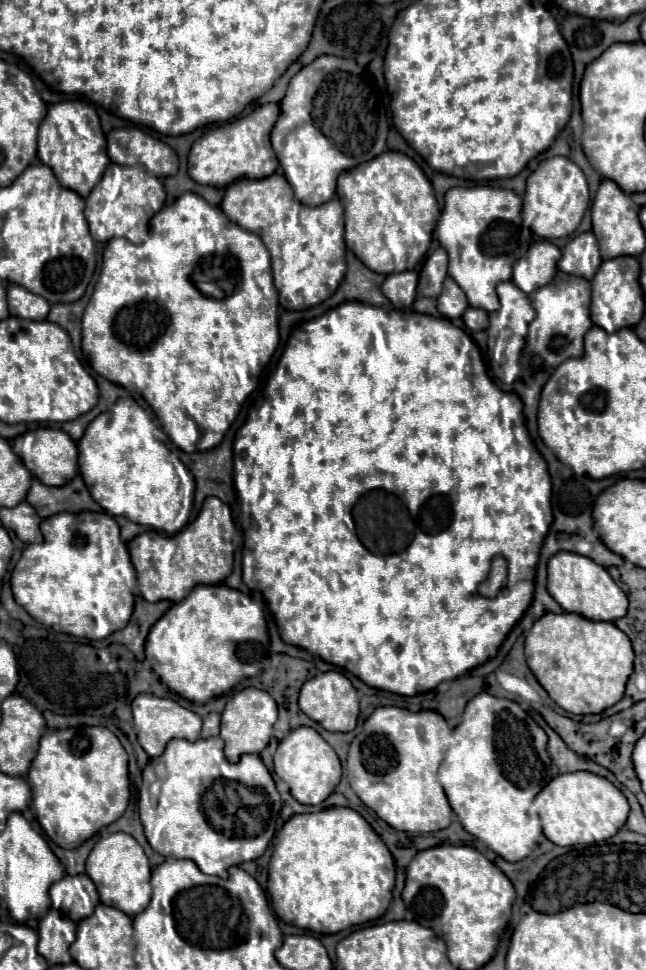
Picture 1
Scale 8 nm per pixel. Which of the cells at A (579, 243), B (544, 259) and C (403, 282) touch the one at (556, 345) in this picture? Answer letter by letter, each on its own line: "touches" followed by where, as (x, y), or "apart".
A: touches (574, 275)
B: touches (544, 285)
C: apart

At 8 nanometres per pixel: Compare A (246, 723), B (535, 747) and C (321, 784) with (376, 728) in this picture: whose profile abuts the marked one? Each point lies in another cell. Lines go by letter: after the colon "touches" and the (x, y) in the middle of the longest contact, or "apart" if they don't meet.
A: apart
B: touches (438, 770)
C: touches (343, 769)

